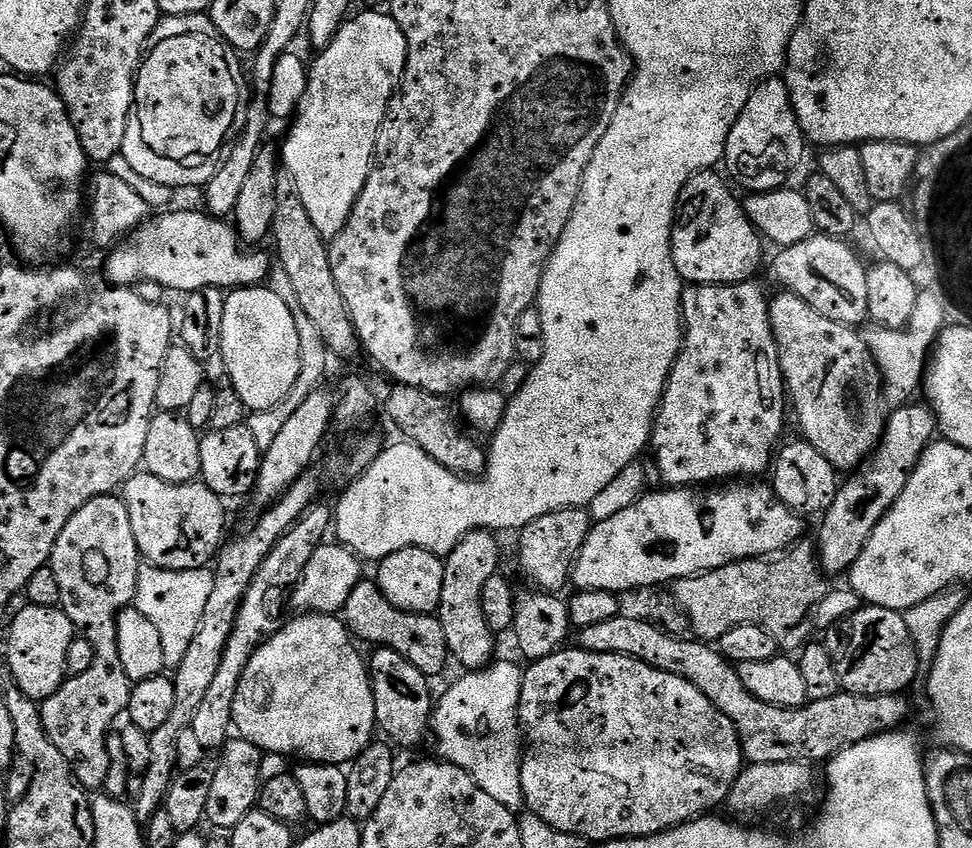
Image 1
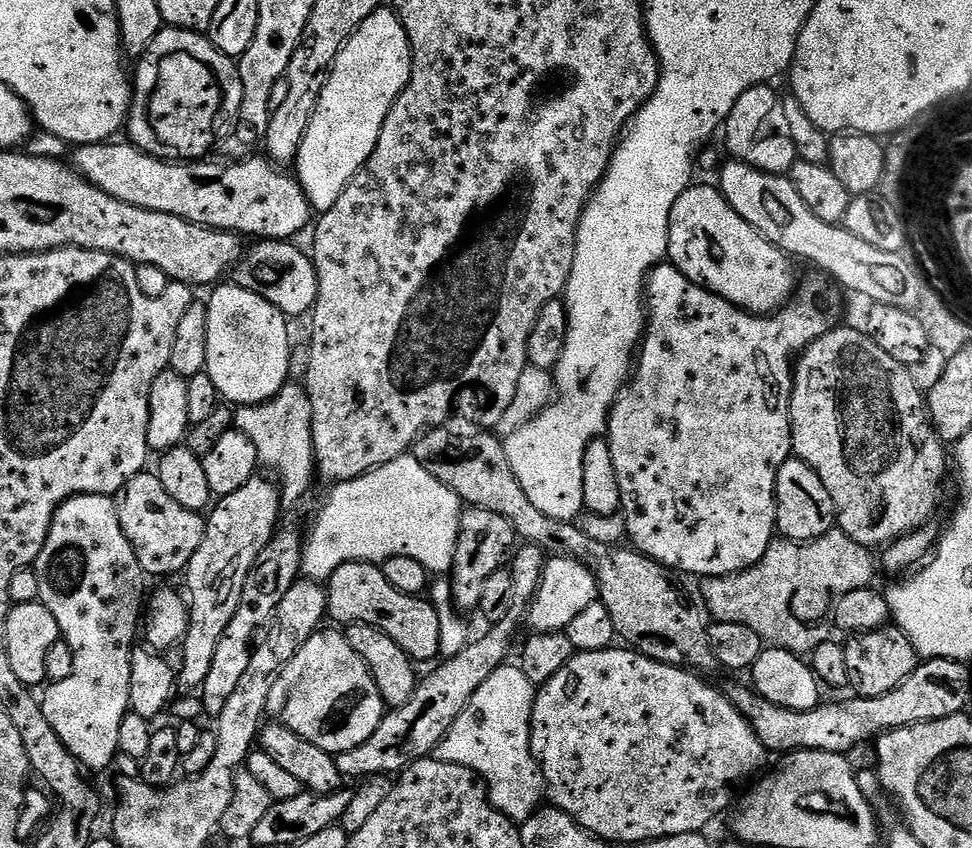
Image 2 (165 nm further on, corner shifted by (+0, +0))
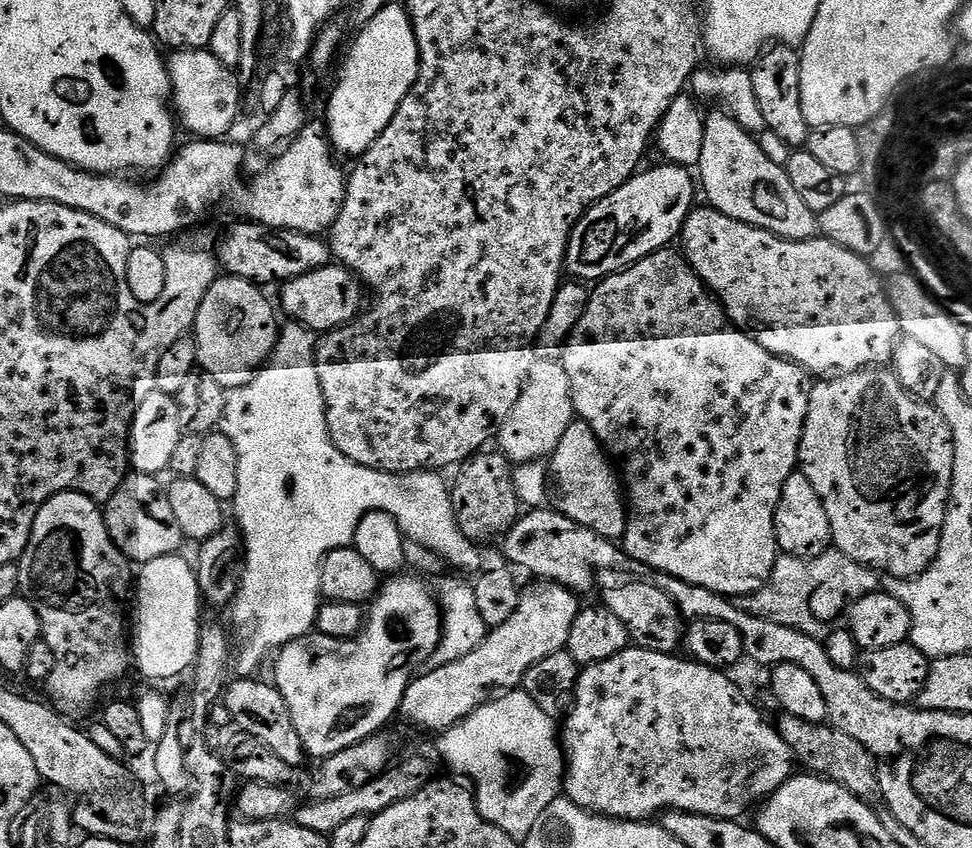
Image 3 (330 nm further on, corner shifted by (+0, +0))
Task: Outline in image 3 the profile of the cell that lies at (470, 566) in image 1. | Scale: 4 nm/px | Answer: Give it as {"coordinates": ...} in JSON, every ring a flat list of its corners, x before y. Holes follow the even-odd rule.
{"coordinates":[[481,450,474,456,469,456,463,464,459,465,456,481,450,484,450,507,459,535,469,542,475,540,488,540,491,536,502,538,514,527,522,515,522,505,516,493,516,484,512,481,514,465,511,460,505,458,499,450]]}

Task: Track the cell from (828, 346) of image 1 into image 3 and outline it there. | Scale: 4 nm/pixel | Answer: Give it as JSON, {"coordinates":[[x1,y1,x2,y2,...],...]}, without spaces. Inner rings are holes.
{"coordinates":[[891,367,862,368,858,372,845,372,833,375,831,378,824,378,816,382,816,385,811,385,808,413,800,439,798,464,804,476,810,478,810,486,814,486,814,490,818,490,818,498,822,498,822,502,826,506,826,518,830,518,832,544,835,551,854,558,854,562,864,564,868,568,875,568,877,573,883,574,885,577,893,576,899,580,910,580,914,576,920,576,934,563,940,545,940,528,946,518,950,486,952,485,952,467,954,466,952,431,946,418,942,418,942,414,937,408,923,400,915,400,904,389,902,382]]}

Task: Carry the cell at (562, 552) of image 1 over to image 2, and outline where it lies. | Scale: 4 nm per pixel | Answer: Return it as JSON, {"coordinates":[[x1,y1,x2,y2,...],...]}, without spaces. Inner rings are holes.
{"coordinates":[[521,543,515,549,510,560,510,571,514,578,514,606,510,606,510,614,506,614,502,622,491,625,487,629,489,632,481,640,473,639,469,642,462,654,441,659,435,665,437,668,425,680,423,677,417,683,410,702,385,714,380,720,378,730,374,730,374,734,370,734,370,738,362,742,362,746,354,746,354,750,339,753,336,756,338,770,345,778,399,774,415,760,423,760,435,753,450,726,454,726,458,714,462,714,470,698,474,698,478,686,482,686,482,682,486,682,486,678,490,678,494,670,504,667,509,659,508,651,512,648,512,639,515,638,520,624,522,628,525,623,532,600,540,589,545,563,546,553,534,544]]}

